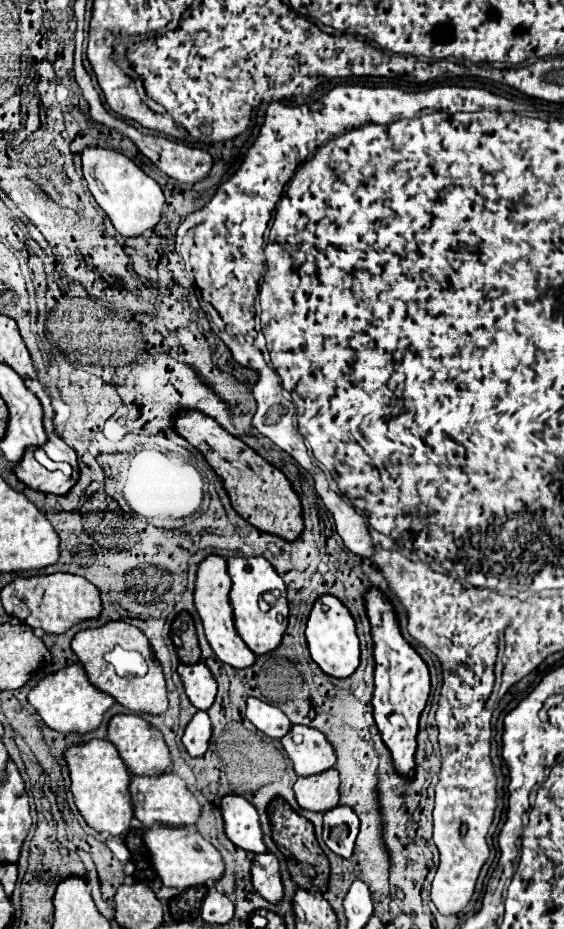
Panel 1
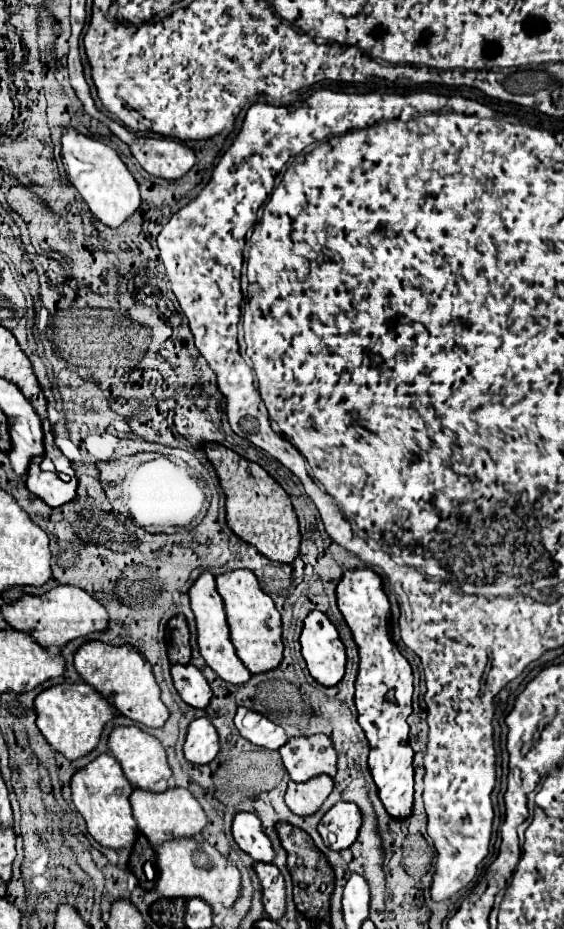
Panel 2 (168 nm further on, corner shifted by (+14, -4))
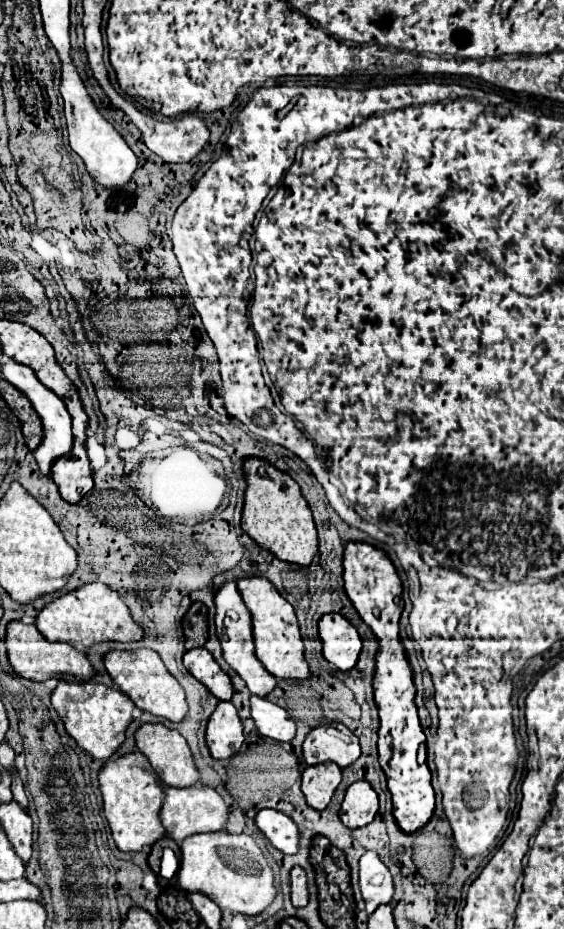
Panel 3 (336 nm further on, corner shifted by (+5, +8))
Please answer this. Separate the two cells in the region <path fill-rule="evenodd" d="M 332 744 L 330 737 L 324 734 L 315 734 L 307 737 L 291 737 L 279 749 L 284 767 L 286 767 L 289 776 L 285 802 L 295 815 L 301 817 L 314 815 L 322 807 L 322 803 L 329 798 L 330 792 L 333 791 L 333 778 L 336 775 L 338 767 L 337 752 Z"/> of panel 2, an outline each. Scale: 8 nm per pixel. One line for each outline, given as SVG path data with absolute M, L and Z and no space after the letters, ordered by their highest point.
M324 734L291 737L279 749L289 780L304 783L318 775L334 778L338 767L337 752L332 744Z
M318 775L304 783L289 780L285 793L286 805L295 815L301 817L314 815L322 807L322 803L329 798L333 787L333 778L326 775Z

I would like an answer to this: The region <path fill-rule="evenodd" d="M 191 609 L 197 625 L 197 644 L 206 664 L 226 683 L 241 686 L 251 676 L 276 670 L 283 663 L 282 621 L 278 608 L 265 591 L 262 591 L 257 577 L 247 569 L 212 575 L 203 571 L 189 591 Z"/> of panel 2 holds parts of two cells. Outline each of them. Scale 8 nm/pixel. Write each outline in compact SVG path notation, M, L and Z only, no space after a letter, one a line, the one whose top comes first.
M247 569L218 574L215 581L224 600L231 641L242 664L251 676L276 670L283 663L284 647L281 614L272 598L262 591L257 577Z
M203 571L190 588L189 595L191 609L194 611L193 614L198 628L197 644L206 664L211 667L212 672L217 673L217 676L221 677L226 683L231 683L234 686L245 685L250 680L251 674L240 661L236 648L232 644L224 600L217 591L215 575L212 575L211 571Z

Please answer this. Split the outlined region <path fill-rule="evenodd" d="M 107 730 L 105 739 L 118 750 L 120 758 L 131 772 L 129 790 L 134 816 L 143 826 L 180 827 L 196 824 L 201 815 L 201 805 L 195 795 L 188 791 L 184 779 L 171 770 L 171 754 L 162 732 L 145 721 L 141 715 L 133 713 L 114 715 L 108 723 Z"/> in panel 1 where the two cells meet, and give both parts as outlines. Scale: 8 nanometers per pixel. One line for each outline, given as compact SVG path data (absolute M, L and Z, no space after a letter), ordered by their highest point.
M133 713L114 715L108 723L107 730L105 739L110 741L114 748L118 750L120 758L124 760L131 774L156 776L170 772L172 769L173 763L170 750L166 745L162 732L148 721L145 721L141 715Z
M172 770L156 776L131 774L129 790L134 816L142 822L145 828L153 825L168 825L171 827L193 825L196 824L199 815L201 815L199 801L194 797L194 794L188 791L184 779L181 779Z

